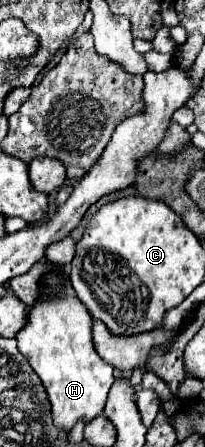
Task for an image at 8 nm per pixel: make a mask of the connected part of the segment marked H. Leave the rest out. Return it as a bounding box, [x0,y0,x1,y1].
[16,273,114,431]

